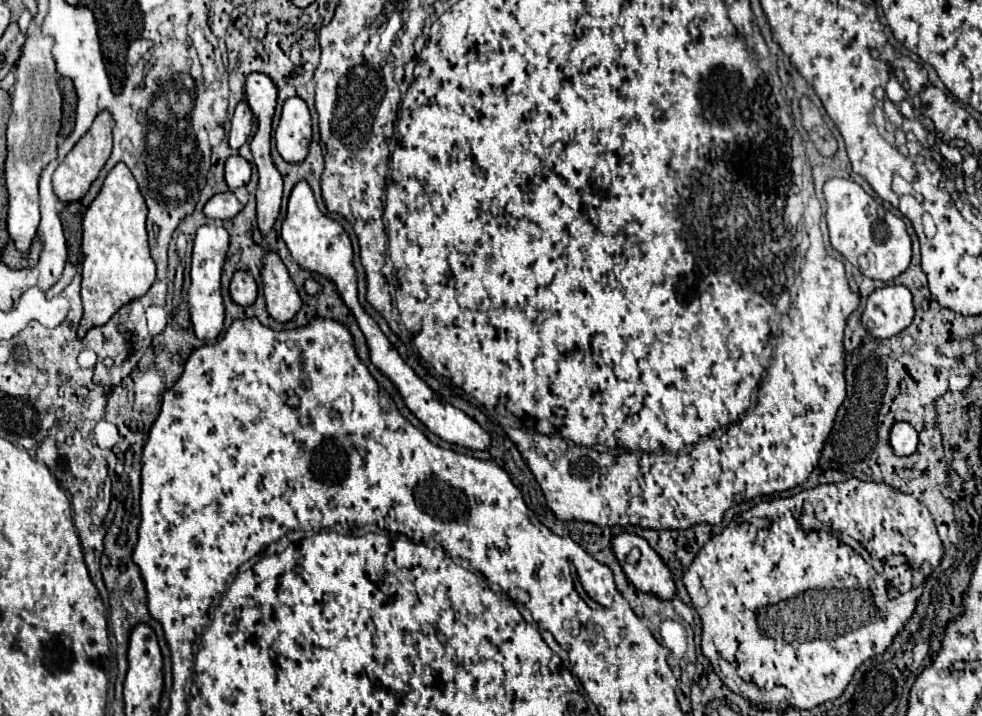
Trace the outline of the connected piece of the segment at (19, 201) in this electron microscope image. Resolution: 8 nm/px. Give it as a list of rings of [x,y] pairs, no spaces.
[[[40,21],[22,47],[20,63],[16,65],[16,85],[12,93],[12,115],[8,119],[8,157],[6,157],[6,189],[8,189],[8,235],[22,255],[28,255],[32,239],[40,223],[38,209],[38,179],[42,169],[56,159],[58,129],[62,117],[62,97],[58,91],[58,73],[52,59],[52,37],[42,35]]]

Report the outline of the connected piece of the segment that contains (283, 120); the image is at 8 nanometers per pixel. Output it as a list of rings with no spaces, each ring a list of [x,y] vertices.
[[[300,97],[286,99],[276,129],[278,153],[288,163],[300,163],[308,155],[310,137],[312,137],[312,119],[306,101]]]

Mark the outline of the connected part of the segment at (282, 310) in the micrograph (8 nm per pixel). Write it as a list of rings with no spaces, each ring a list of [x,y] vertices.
[[[266,251],[262,259],[262,287],[268,313],[280,321],[290,321],[302,307],[298,289],[288,275],[280,255],[276,251]]]

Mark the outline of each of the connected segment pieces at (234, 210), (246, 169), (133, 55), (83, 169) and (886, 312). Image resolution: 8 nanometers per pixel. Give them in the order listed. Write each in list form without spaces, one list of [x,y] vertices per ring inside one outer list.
[[[226,191],[226,193],[218,193],[214,197],[208,199],[208,203],[204,205],[204,215],[208,219],[232,219],[242,211],[240,201],[236,199],[234,193]]]
[[[232,155],[226,159],[226,167],[224,167],[224,179],[226,179],[226,185],[230,191],[246,185],[250,181],[250,173],[252,173],[252,167],[250,163],[240,157],[240,155]]]
[[[136,39],[136,41],[132,41],[130,47],[128,47],[128,53],[126,53],[126,61],[128,61],[130,65],[136,65],[150,47],[152,47],[152,41],[146,41],[146,39]]]
[[[110,111],[98,113],[98,117],[94,119],[88,133],[84,137],[80,137],[80,141],[72,147],[72,151],[66,155],[66,159],[58,165],[58,169],[52,175],[52,185],[54,185],[54,193],[62,201],[66,201],[66,203],[78,201],[90,189],[92,181],[98,177],[108,155],[112,153],[112,127],[114,127],[114,119],[110,115]]]
[[[904,285],[874,289],[862,313],[862,325],[878,339],[894,337],[914,319],[912,293]]]

